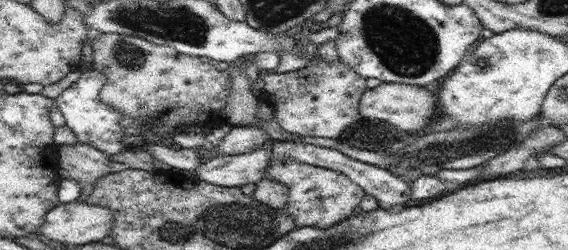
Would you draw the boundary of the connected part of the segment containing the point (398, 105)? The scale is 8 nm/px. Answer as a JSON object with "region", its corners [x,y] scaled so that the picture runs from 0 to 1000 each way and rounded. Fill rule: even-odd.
{"region":[[[667,336],[653,360],[643,360],[632,400],[632,456],[636,472],[650,480],[674,480],[692,496],[695,512],[710,512],[713,528],[738,528],[755,496],[755,472],[769,432],[769,392],[762,368],[752,368],[748,344],[724,344],[724,336]]]}

